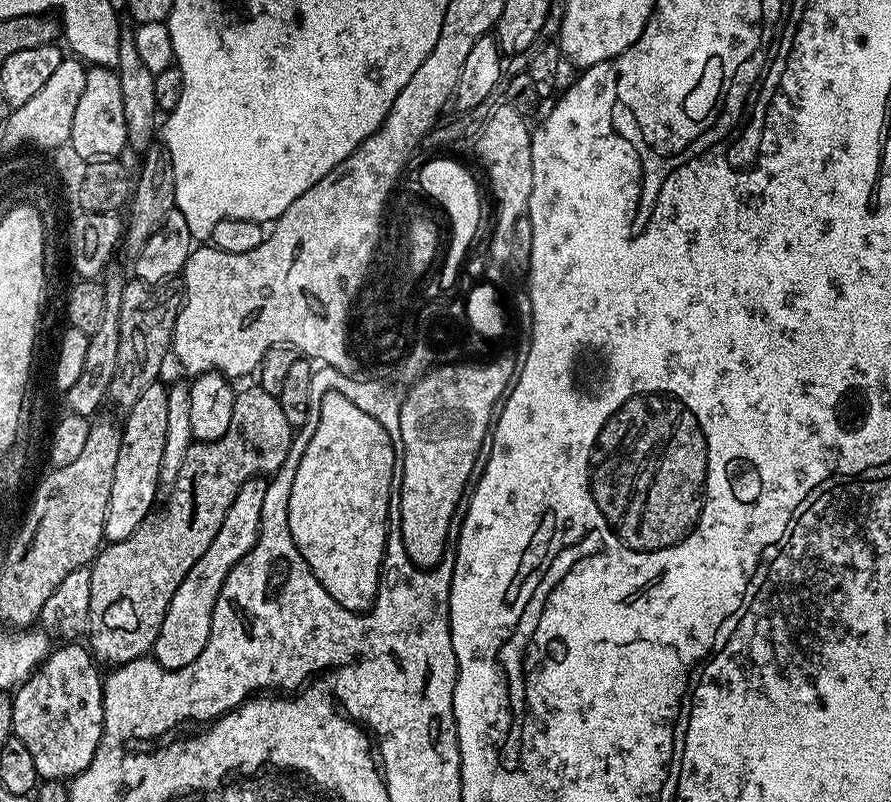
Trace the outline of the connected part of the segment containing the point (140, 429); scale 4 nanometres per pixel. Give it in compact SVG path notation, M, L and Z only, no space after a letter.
M157 382L146 386L138 394L138 402L127 409L128 416L122 420L122 446L118 450L118 462L114 465L114 482L110 486L110 502L104 523L105 541L125 540L134 534L138 525L149 519L156 491L161 491L160 468L165 449L166 422L168 416L168 388Z

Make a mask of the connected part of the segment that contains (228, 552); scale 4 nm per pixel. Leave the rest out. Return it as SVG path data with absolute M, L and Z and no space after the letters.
M264 478L242 482L238 494L234 494L234 502L230 502L226 518L222 518L222 526L218 526L218 534L214 534L214 542L210 542L206 554L194 562L175 590L152 651L153 660L168 672L184 669L205 649L213 628L214 606L229 571L256 544L262 522L262 502L266 502L267 489L268 480Z

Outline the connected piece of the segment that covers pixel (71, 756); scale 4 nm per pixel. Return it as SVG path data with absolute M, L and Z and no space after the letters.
M64 642L56 647L49 651L44 663L15 689L12 735L30 750L34 770L41 781L68 782L90 766L98 750L104 729L104 681L97 661L83 643Z

